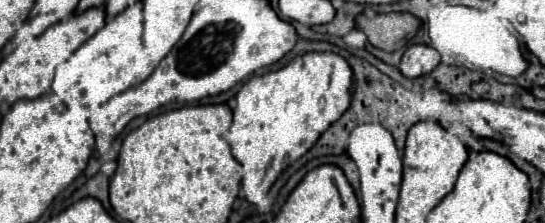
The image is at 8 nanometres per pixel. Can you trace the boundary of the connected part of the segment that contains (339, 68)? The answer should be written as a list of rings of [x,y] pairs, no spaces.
[[[308,52],[304,56],[294,58],[288,66],[276,72],[252,76],[248,82],[242,84],[236,94],[236,108],[232,110],[234,122],[226,134],[226,140],[232,148],[232,156],[242,166],[242,188],[250,204],[260,204],[276,182],[278,174],[288,164],[296,162],[302,154],[306,154],[316,144],[320,134],[346,112],[346,108],[350,106],[350,84],[352,68],[342,56],[332,52]]]

